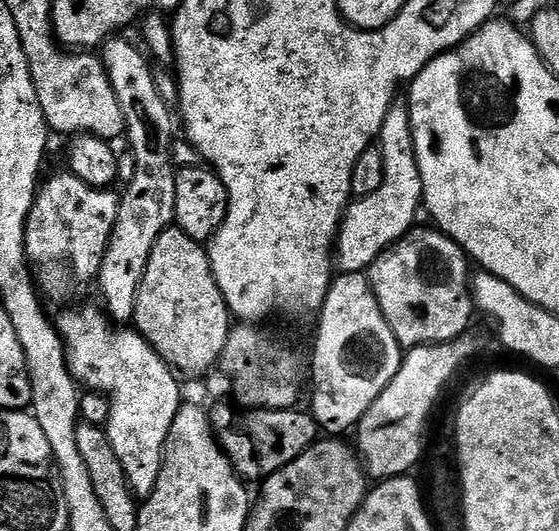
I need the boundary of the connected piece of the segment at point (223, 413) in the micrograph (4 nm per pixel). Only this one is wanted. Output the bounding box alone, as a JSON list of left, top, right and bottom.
[208,403,320,483]

